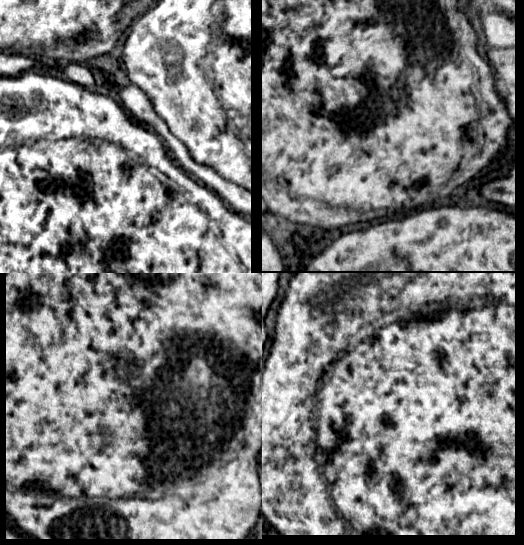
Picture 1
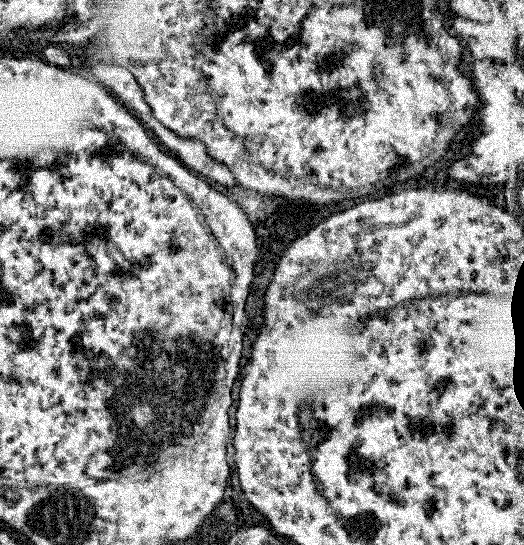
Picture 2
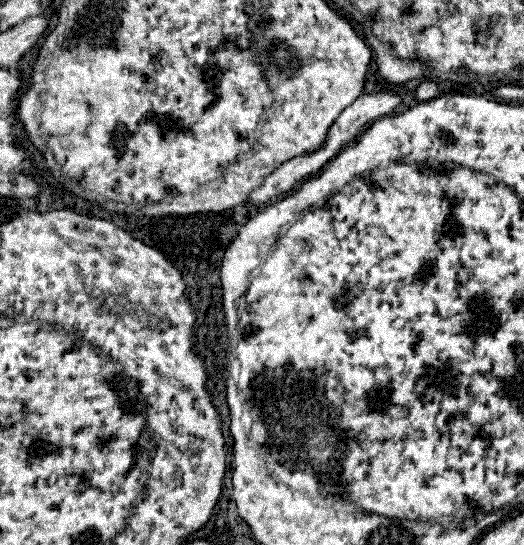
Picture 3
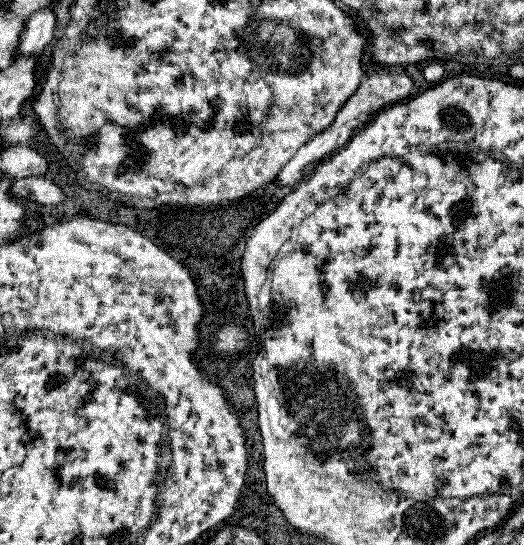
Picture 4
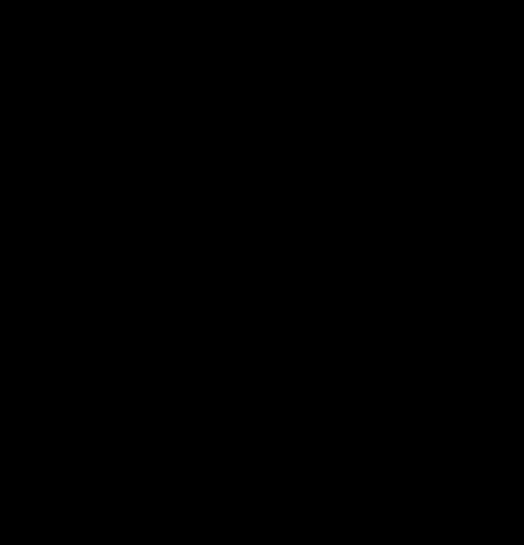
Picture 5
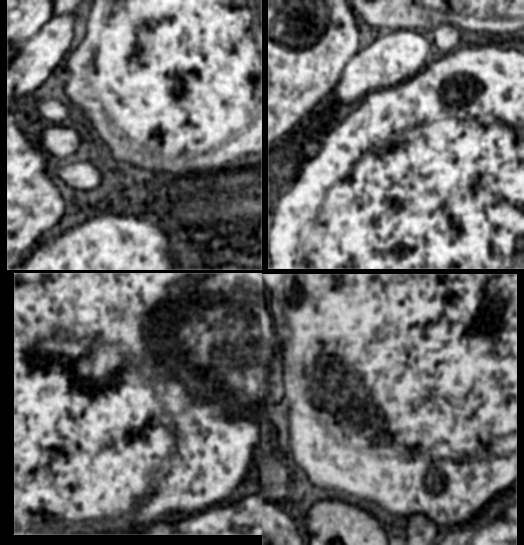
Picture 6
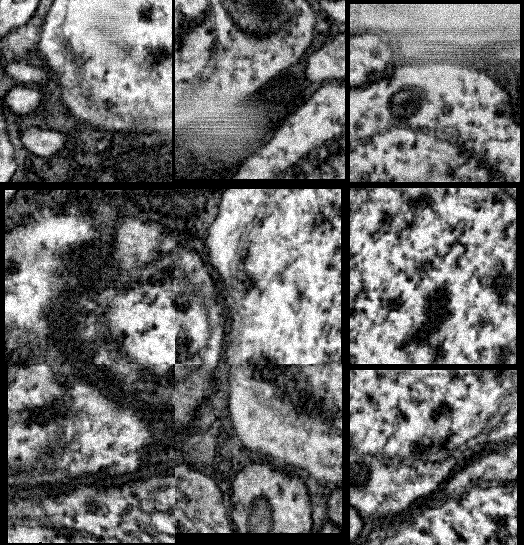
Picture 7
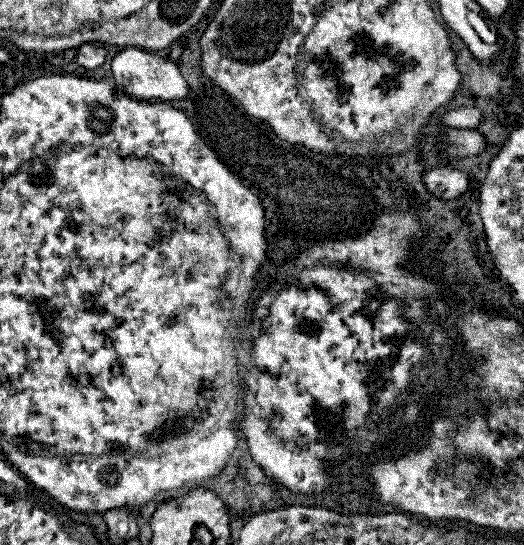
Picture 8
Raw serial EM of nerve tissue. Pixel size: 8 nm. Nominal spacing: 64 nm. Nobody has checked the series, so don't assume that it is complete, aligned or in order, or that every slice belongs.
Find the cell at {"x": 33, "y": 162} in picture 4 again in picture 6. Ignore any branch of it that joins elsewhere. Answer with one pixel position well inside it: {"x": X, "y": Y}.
{"x": 57, "y": 140}

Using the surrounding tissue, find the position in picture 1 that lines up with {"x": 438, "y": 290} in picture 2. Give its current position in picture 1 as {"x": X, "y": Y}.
{"x": 459, "y": 302}

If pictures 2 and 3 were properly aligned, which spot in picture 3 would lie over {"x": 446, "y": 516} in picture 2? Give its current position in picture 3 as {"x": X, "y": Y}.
{"x": 13, "y": 532}

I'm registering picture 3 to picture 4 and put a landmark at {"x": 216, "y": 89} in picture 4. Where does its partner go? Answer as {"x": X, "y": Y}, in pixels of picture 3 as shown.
{"x": 208, "y": 94}

